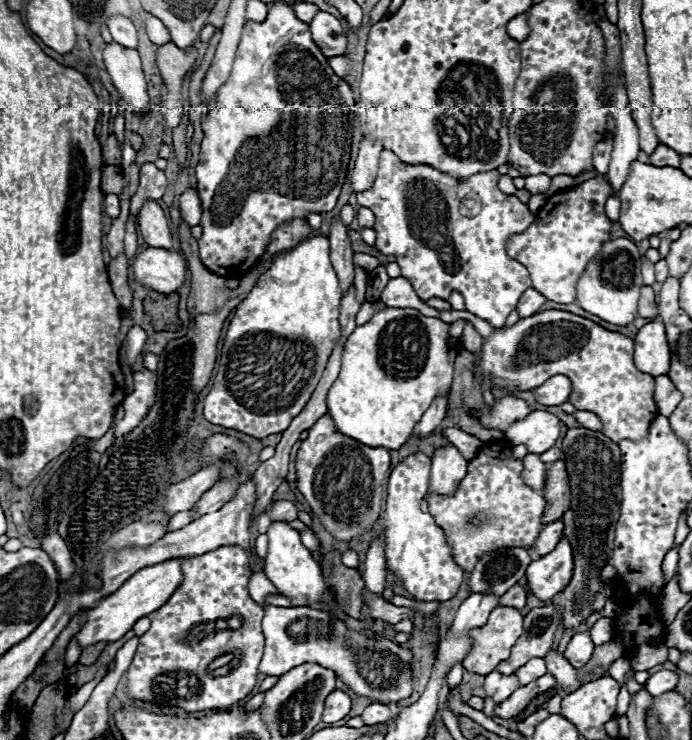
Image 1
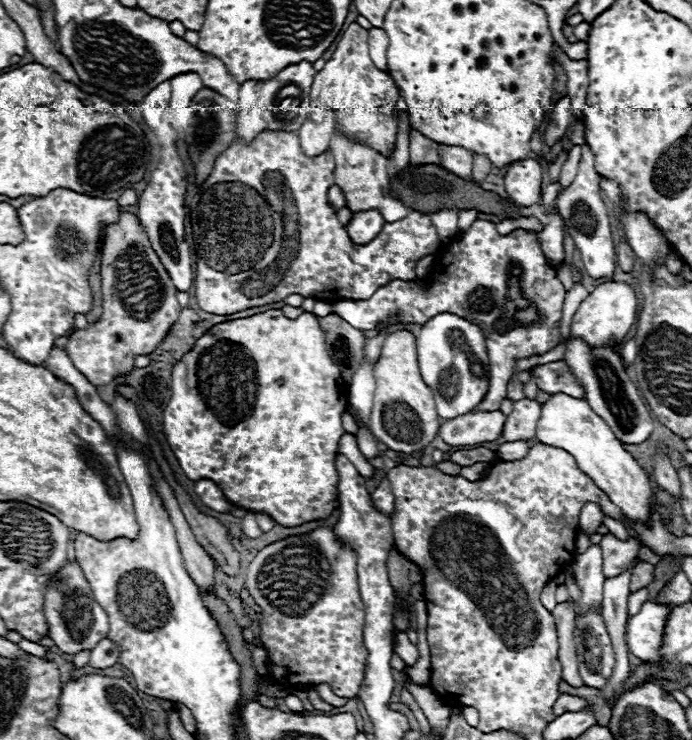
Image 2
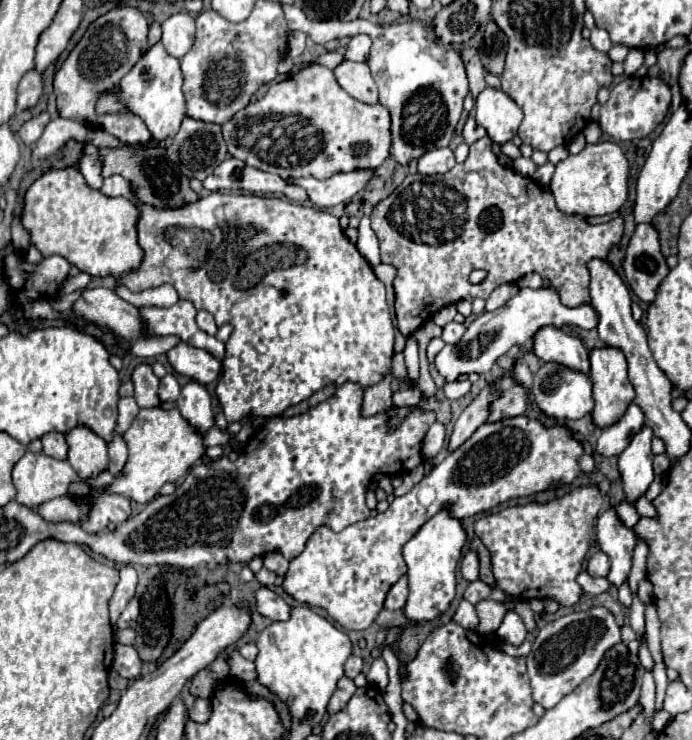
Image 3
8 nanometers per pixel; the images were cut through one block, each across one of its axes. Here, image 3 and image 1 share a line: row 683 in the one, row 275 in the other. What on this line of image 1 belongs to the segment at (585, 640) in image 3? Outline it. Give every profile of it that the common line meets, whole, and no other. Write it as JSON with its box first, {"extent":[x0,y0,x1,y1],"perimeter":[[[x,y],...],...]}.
{"extent":[508,176,612,304],"perimeter":[[[594,176],[574,188],[556,192],[552,196],[548,196],[546,204],[540,208],[540,212],[536,214],[534,224],[518,234],[512,236],[508,242],[508,254],[516,260],[520,260],[520,264],[524,264],[530,272],[532,278],[532,286],[546,298],[552,302],[560,302],[560,304],[572,304],[576,300],[576,284],[582,276],[582,272],[586,270],[586,266],[596,258],[596,254],[600,252],[602,244],[606,244],[610,240],[610,230],[612,230],[612,222],[606,216],[604,204],[606,200],[612,196],[612,188],[606,180],[606,176]]]}

